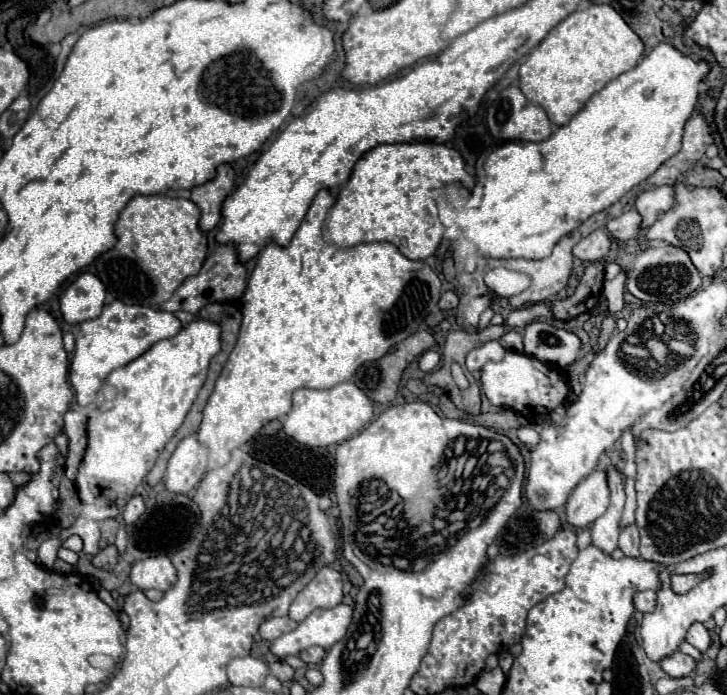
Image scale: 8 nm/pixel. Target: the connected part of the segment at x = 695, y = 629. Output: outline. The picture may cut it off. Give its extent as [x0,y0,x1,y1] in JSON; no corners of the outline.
[687,623,711,653]

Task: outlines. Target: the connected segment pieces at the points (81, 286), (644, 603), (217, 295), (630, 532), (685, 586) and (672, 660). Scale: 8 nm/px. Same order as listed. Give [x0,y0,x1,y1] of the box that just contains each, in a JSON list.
[[60,273,105,325],[635,591,657,613],[159,243,247,313],[619,523,639,557],[671,571,709,595],[661,651,695,677]]

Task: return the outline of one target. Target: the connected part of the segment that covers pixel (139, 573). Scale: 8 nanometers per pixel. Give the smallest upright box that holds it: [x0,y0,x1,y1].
[131,555,177,591]

